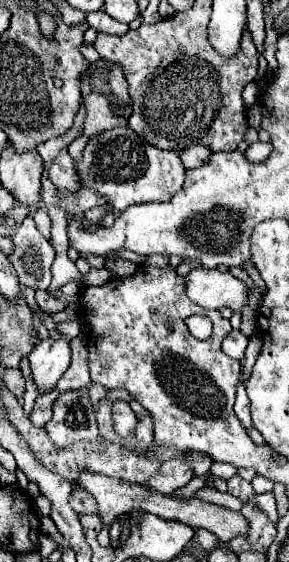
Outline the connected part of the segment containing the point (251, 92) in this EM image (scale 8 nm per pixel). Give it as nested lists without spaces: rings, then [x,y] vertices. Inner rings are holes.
[[[254,82],[247,84],[242,93],[243,101],[247,108],[250,108],[258,99],[259,89]]]

